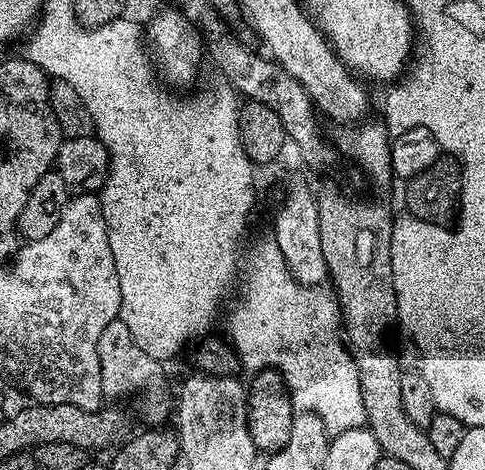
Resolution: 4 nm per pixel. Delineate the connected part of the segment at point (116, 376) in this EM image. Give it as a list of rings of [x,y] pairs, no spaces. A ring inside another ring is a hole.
[[[118,317],[102,329],[102,337],[98,337],[98,357],[102,373],[102,389],[105,396],[112,401],[124,401],[127,395],[141,395],[144,398],[145,424],[160,425],[170,415],[170,399],[168,403],[168,387],[164,384],[164,366],[161,360],[150,357],[150,353],[142,353],[138,349],[138,341],[130,337],[130,329]]]

